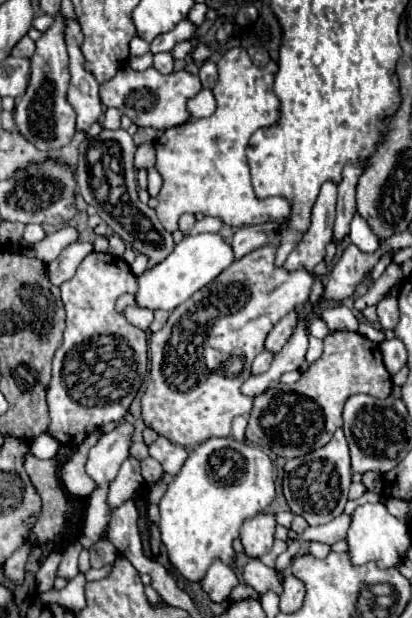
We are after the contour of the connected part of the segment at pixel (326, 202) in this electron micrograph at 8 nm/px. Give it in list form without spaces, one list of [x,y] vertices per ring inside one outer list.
[[[329,180],[321,186],[321,192],[315,204],[311,206],[311,224],[307,232],[301,236],[301,240],[285,260],[287,270],[305,266],[311,272],[315,264],[323,260],[325,246],[333,238],[335,202],[337,202],[337,184]]]

